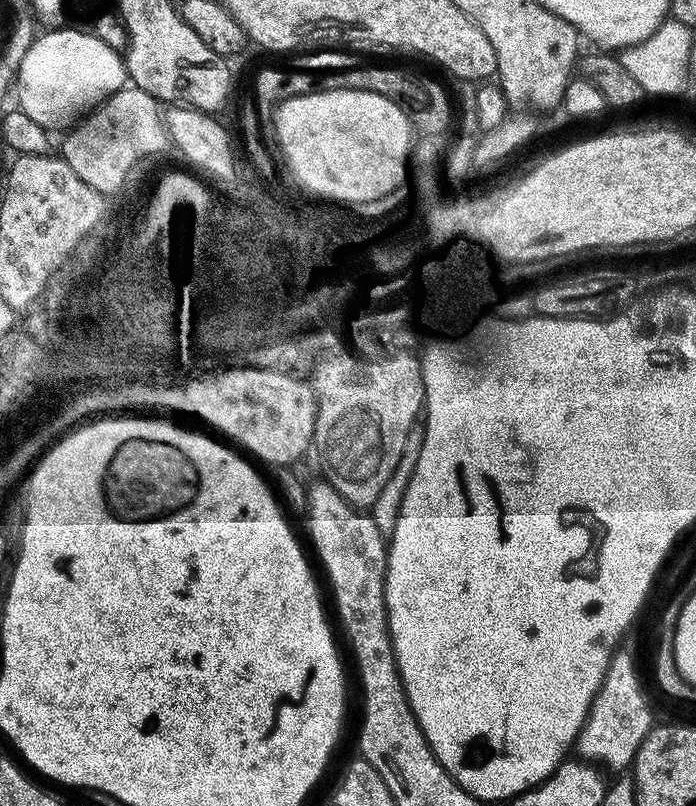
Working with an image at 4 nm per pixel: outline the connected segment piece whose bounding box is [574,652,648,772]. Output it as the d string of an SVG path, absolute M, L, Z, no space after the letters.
M622 652L616 656L616 660L611 660L610 666L607 667L603 684L592 703L588 719L585 720L583 730L576 738L574 750L583 761L600 765L606 770L608 768L622 772L626 770L626 762L630 760L632 752L636 751L646 728L648 712L636 688L630 656Z

